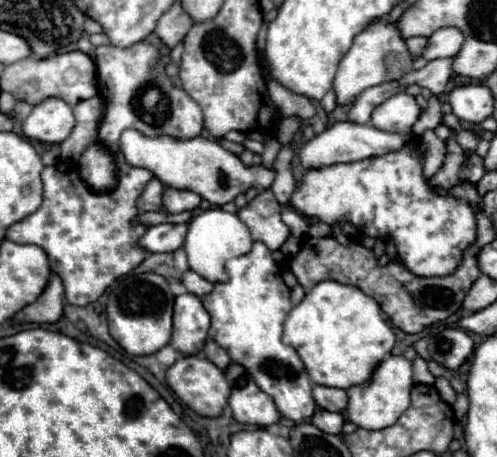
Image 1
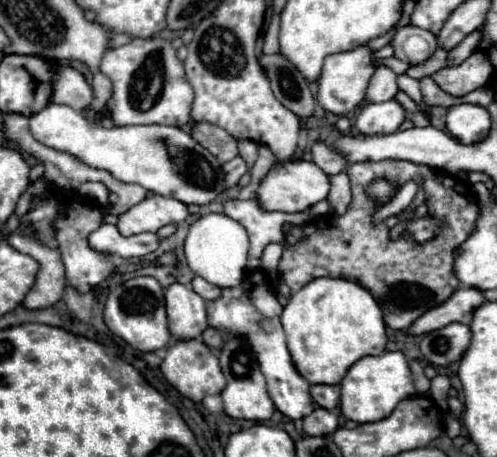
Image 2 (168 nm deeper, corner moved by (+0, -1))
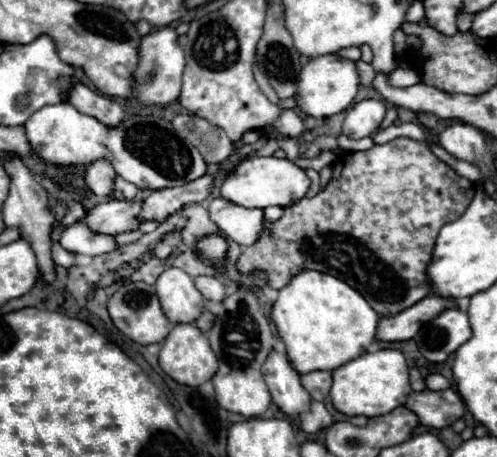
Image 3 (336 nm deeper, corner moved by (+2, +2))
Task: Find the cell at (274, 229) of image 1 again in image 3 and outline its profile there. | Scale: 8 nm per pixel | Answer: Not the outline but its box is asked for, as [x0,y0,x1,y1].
[210,198,262,246]

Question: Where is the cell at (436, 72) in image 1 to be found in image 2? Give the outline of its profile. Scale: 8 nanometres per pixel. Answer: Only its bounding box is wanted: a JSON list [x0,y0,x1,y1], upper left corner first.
[446,31,480,67]

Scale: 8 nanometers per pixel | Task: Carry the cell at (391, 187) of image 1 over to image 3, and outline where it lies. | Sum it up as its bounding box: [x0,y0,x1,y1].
[220,156,310,208]

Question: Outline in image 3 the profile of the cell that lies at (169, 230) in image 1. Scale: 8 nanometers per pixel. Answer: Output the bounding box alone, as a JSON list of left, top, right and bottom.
[58,222,118,256]

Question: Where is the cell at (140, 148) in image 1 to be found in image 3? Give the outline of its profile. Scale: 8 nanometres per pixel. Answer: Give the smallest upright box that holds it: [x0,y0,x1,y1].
[24,102,206,190]

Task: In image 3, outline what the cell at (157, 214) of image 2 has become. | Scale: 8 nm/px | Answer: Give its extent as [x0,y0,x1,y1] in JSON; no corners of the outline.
[84,200,140,234]

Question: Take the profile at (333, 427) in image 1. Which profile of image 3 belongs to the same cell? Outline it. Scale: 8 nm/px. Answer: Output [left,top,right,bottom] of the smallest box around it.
[300,400,334,434]

